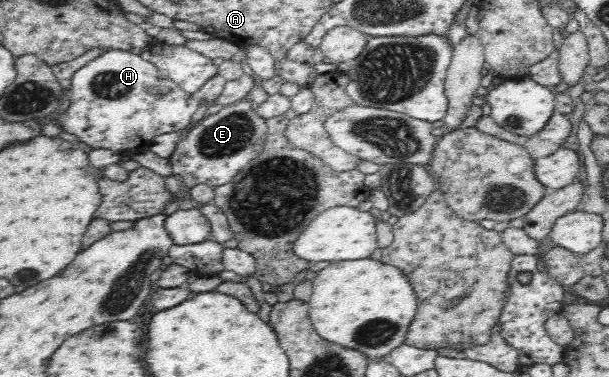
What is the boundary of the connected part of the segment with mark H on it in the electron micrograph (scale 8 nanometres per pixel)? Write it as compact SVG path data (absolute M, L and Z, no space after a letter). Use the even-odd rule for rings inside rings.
M109 49L72 75L68 109L57 117L61 126L79 136L92 148L108 148L113 152L139 154L149 151L153 138L159 134L180 132L192 125L191 118L197 112L199 101L187 94L177 83L165 77L157 67L141 56L129 51Z

